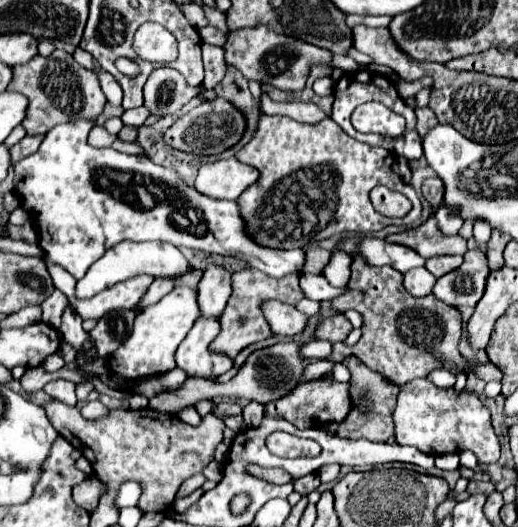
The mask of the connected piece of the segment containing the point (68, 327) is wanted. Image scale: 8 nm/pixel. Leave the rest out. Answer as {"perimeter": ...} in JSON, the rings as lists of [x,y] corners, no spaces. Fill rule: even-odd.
{"perimeter":[[[67,305],[65,311],[63,311],[63,323],[61,323],[59,331],[61,331],[63,339],[77,349],[77,361],[83,365],[85,363],[85,359],[83,359],[83,353],[85,353],[83,343],[87,341],[89,335],[83,331],[81,321],[83,321],[81,315],[77,315],[77,311],[73,311],[71,305]]]}

